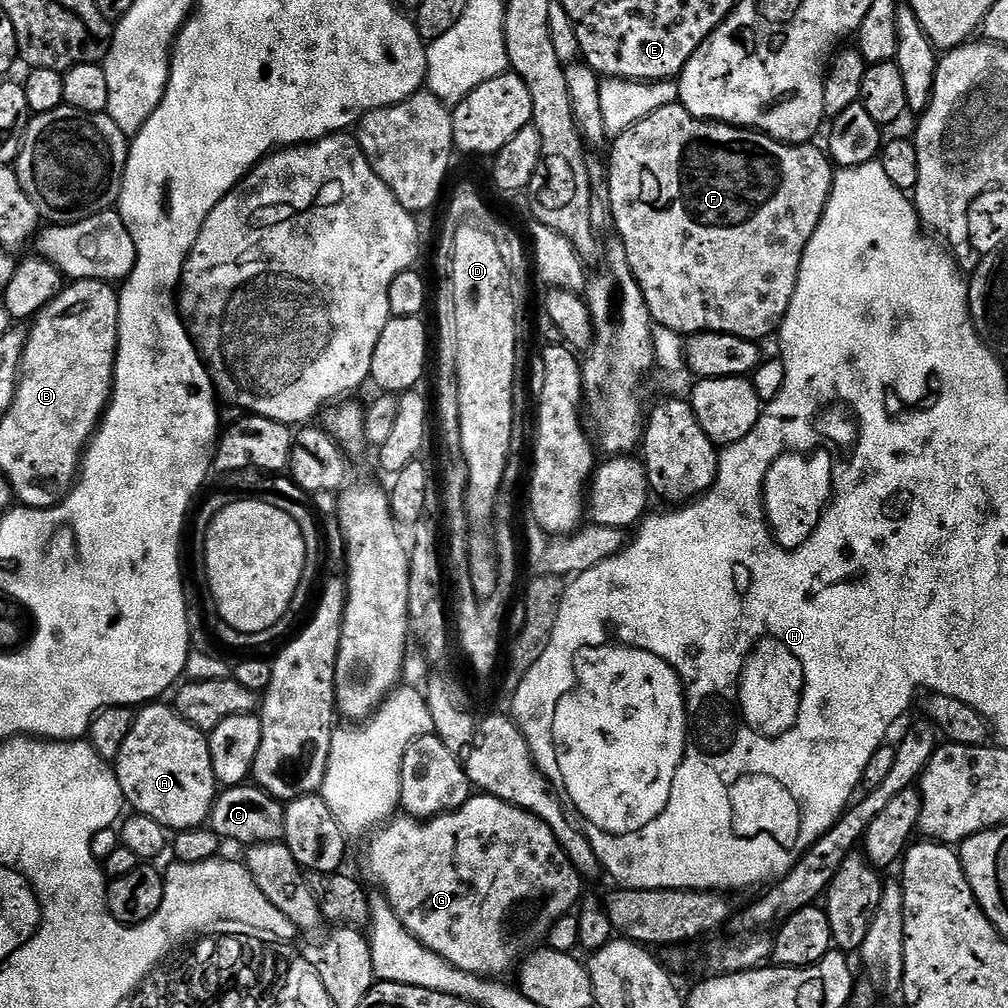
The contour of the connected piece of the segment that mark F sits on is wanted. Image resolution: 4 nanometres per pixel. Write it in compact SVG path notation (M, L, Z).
M670 104L662 106L661 109L654 110L648 117L642 118L641 121L630 126L621 136L615 137L611 141L612 153L606 159L606 189L608 188L608 204L612 207L612 220L616 223L616 232L620 235L620 240L624 243L623 259L627 261L628 269L632 272L633 279L636 280L637 286L640 287L641 293L644 295L644 302L648 308L648 315L652 317L657 325L660 324L664 328L669 328L672 332L684 332L683 334L695 334L697 332L721 332L722 334L730 334L737 336L743 340L751 340L760 342L763 336L768 336L779 329L780 324L784 320L784 315L788 313L790 302L794 298L794 290L798 282L798 274L800 273L800 263L804 257L806 246L810 242L810 238L814 234L814 230L818 226L818 222L822 218L822 214L828 205L828 195L832 193L832 178L834 175L833 165L830 163L827 155L823 151L820 152L815 147L815 143L807 144L784 144L781 140L771 140L769 136L765 136L762 132L749 130L747 128L738 128L734 124L725 124L723 122L713 122L710 120L698 120L686 111L679 104Z

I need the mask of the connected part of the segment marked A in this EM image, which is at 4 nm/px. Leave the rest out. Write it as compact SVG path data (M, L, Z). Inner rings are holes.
M152 702L141 707L135 713L130 734L122 742L122 750L114 762L114 771L122 786L122 794L137 813L154 818L173 833L185 832L188 828L201 827L212 812L212 803L218 795L218 785L214 768L210 762L208 738L176 713L175 707L164 705L164 702Z

